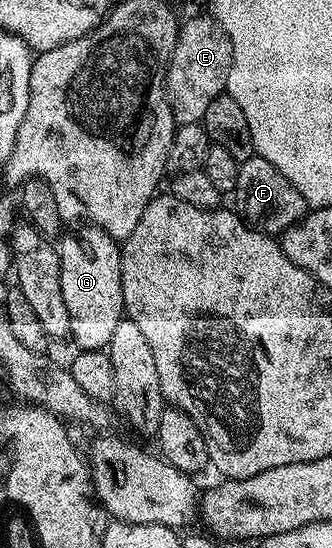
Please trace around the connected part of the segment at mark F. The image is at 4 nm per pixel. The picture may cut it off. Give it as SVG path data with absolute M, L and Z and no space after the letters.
M258 155L240 164L233 200L239 216L251 228L272 235L281 235L309 212L307 200L303 198L301 191L297 191L297 187L293 187L293 183L289 183L289 179L285 179L285 175L277 171L277 167L273 167L273 163Z

